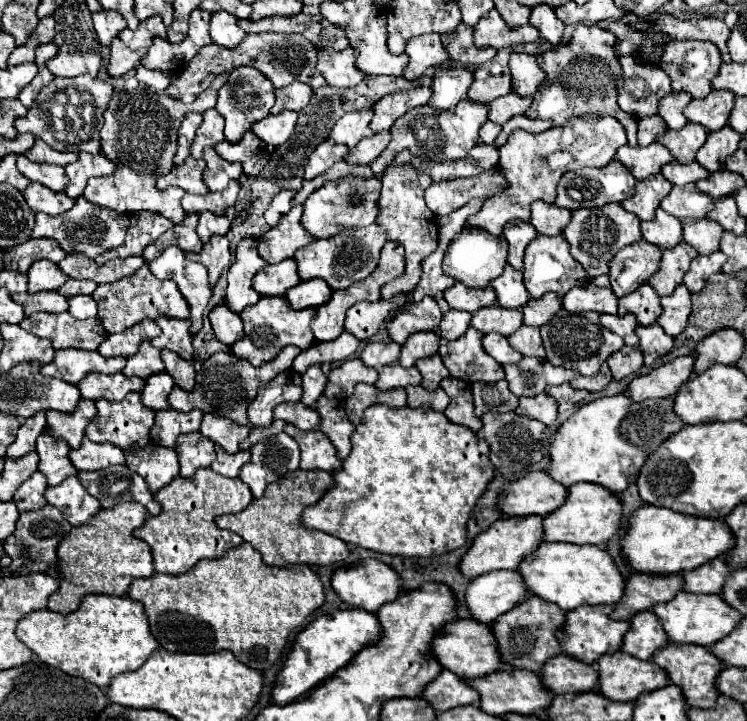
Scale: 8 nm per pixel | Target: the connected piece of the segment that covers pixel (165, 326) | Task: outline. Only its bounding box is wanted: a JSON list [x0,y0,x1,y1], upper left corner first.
[151,319,193,361]

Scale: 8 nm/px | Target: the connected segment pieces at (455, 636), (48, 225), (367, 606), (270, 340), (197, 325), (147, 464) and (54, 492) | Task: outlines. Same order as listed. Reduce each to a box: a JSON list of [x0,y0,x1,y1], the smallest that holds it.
[[433,619,501,681],[31,197,129,261],[333,559,403,613],[233,297,315,367],[149,247,211,333],[125,443,179,493],[45,477,101,527]]

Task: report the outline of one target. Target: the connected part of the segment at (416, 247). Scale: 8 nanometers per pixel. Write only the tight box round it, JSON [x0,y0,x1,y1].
[297,167,437,297]

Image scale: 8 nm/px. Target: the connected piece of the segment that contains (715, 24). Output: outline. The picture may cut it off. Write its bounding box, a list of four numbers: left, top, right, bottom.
[649,15,731,63]

